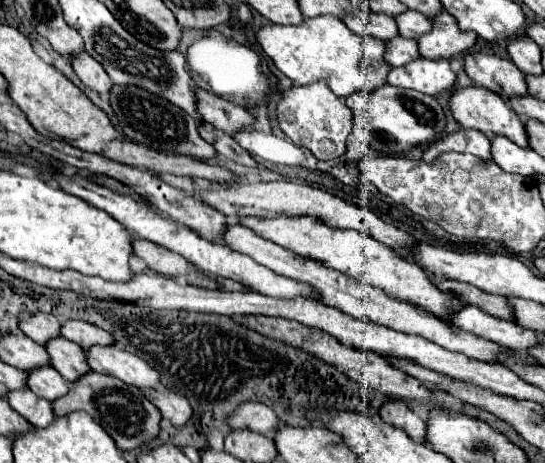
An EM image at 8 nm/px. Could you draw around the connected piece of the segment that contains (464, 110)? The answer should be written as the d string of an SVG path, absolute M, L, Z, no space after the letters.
M465 87L465 89L455 91L451 97L451 113L459 121L459 125L465 129L475 129L489 137L503 135L503 137L511 139L513 143L517 143L519 147L529 147L527 129L525 129L523 121L515 115L515 111L507 105L507 101L501 99L499 95L495 95L493 91L487 91L483 87Z

